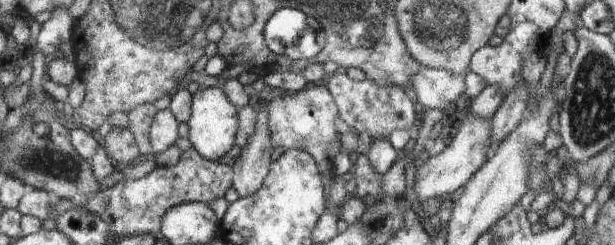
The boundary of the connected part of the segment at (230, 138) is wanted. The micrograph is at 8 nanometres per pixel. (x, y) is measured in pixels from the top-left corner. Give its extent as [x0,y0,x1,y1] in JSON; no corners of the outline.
[187,87,239,162]

